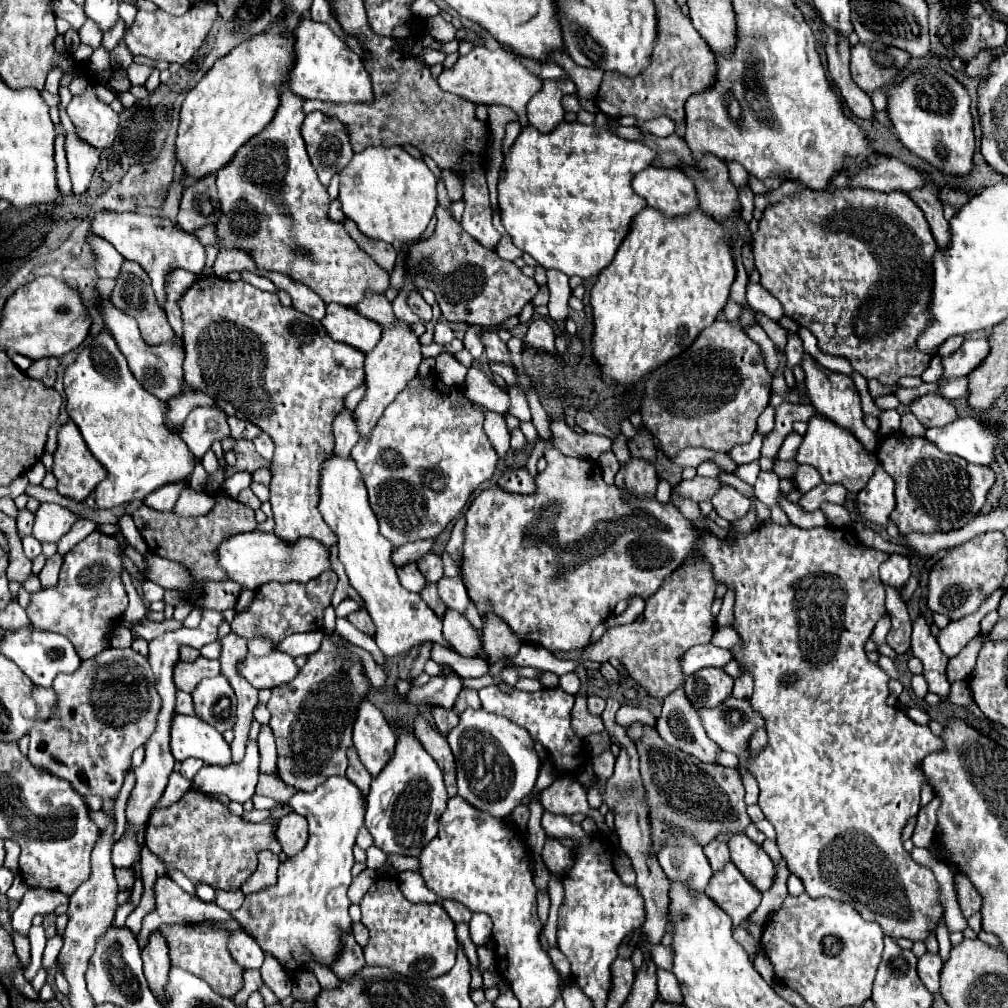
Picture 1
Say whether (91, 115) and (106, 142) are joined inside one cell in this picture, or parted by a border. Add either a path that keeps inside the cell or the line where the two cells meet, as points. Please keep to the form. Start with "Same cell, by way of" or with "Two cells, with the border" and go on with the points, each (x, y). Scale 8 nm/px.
Same cell, by way of (97, 143)

